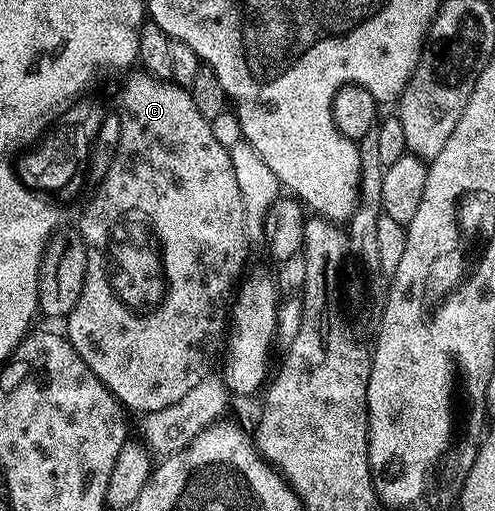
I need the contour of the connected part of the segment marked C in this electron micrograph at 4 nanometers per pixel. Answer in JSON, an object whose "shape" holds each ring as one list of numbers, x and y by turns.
{"shape":[[144,72,136,73,130,73,123,82,125,91,121,94,121,102,119,101,121,141,115,147,117,155,114,156,113,163,111,158,104,167,105,179,102,180,97,195,90,200,79,223,80,232,87,244,87,276,83,292,67,319,67,337,75,352,79,352,79,356,87,364,87,368,95,372,97,379,117,397,126,411,137,410,138,415,143,415,159,412,159,408,177,403,185,393,195,388,195,384,199,384,199,380,210,377,212,370,209,369,216,358,218,361,219,351,227,334,227,307,242,277,241,269,244,268,245,257,249,254,251,235,245,223,243,196,239,192,239,183,235,181,235,168,231,168,229,151,215,140,211,122,199,114,190,91,172,80,160,82]]}

